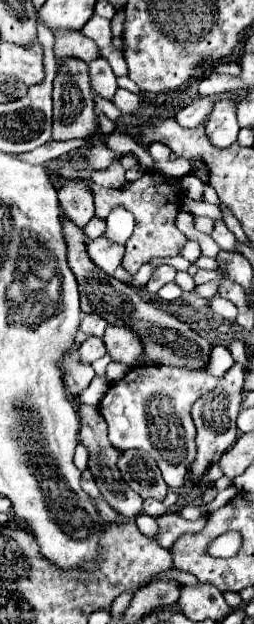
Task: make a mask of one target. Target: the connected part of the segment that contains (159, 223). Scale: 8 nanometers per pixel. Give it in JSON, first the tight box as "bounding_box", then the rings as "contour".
{"bounding_box":[59,163,187,275],"contour":[[[65,163],[59,173],[65,179],[87,179],[95,193],[95,215],[107,217],[113,207],[125,207],[135,215],[135,231],[127,239],[127,253],[123,257],[123,269],[129,275],[135,275],[143,263],[149,263],[155,257],[175,257],[187,241],[185,235],[175,227],[175,215],[179,213],[181,197],[181,179],[169,179],[159,173],[145,173],[141,179],[127,183],[123,189],[103,189],[89,179],[89,171],[79,169],[77,163]]]}

